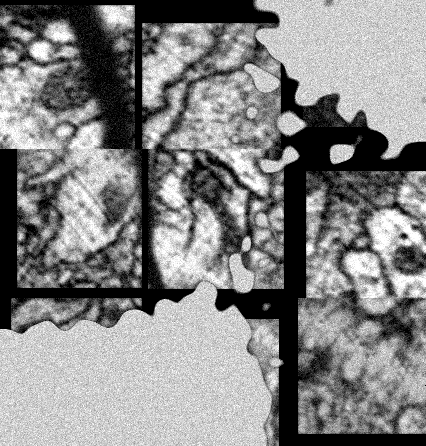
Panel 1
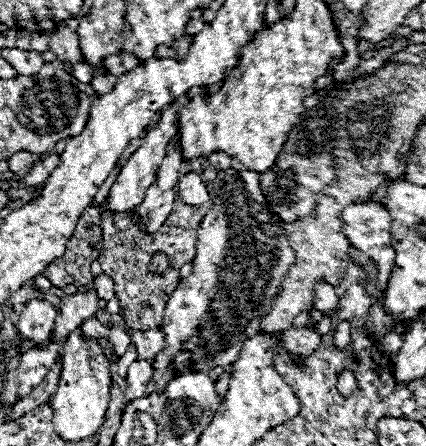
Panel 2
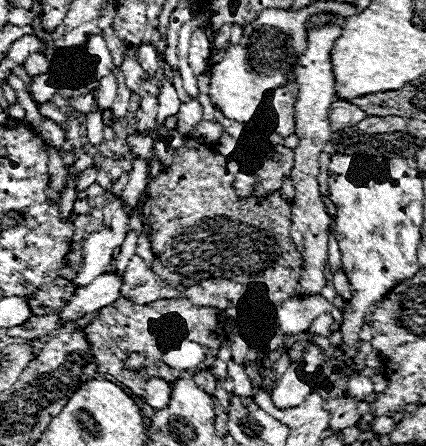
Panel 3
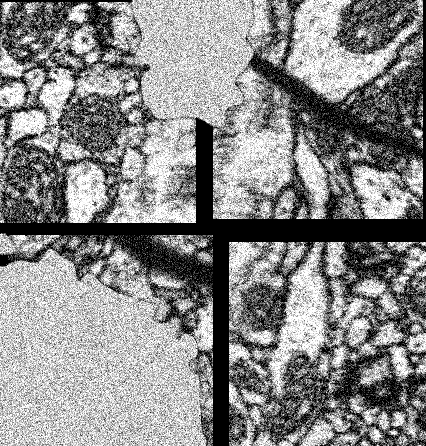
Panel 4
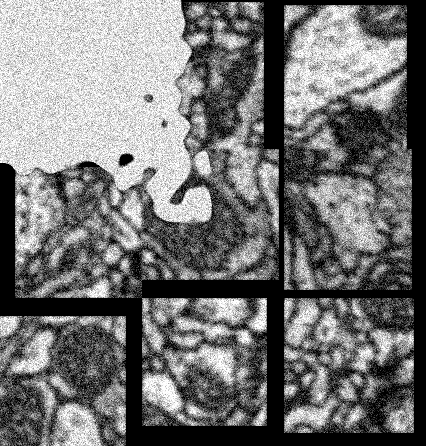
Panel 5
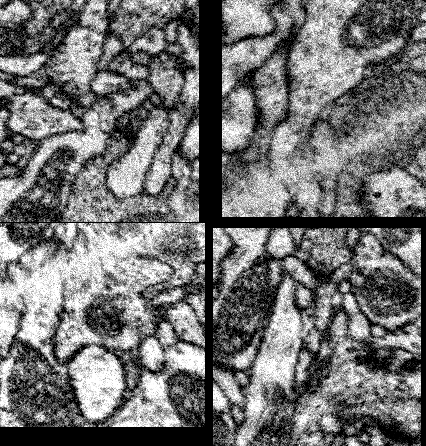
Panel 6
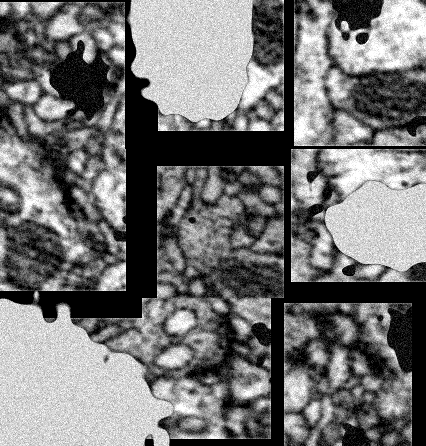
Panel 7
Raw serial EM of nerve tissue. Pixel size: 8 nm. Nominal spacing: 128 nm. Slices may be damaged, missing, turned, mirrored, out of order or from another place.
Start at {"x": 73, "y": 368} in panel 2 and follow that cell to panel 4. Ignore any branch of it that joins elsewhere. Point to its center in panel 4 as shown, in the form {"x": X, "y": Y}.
{"x": 86, "y": 190}

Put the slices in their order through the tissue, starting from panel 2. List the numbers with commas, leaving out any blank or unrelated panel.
2, 1, 6, 4, 5, 3, 7

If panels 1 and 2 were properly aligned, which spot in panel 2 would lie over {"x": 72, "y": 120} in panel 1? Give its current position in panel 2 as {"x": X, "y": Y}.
{"x": 59, "y": 138}

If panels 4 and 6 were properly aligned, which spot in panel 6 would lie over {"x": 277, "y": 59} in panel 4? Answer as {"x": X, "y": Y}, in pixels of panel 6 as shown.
{"x": 294, "y": 49}

